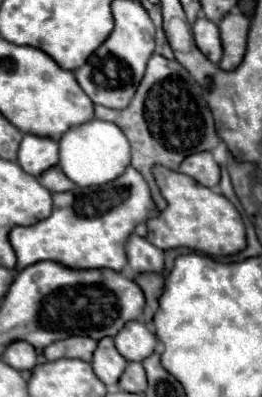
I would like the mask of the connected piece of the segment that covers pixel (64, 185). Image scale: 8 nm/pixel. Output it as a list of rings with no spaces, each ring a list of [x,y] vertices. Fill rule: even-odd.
[[[55,165],[53,169],[47,169],[41,177],[39,177],[41,185],[45,185],[51,193],[57,193],[57,191],[73,191],[75,185],[73,181],[69,181],[65,177],[65,173],[61,173],[61,169]]]

